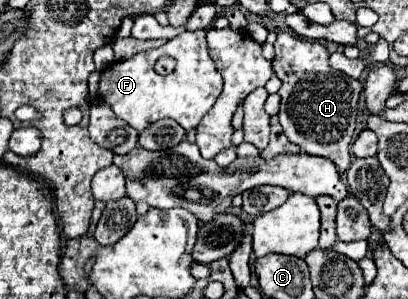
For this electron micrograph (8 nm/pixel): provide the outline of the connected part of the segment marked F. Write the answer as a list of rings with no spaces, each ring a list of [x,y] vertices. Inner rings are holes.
[[[184,31],[158,49],[148,49],[126,61],[110,65],[102,73],[98,97],[106,101],[112,107],[112,111],[136,131],[144,131],[150,123],[164,117],[178,121],[186,131],[190,131],[210,111],[220,91],[222,91],[222,75],[218,73],[214,61],[208,55],[206,31],[196,33]],[[162,55],[170,55],[176,59],[176,69],[164,77],[156,75],[154,71],[154,63]]]

